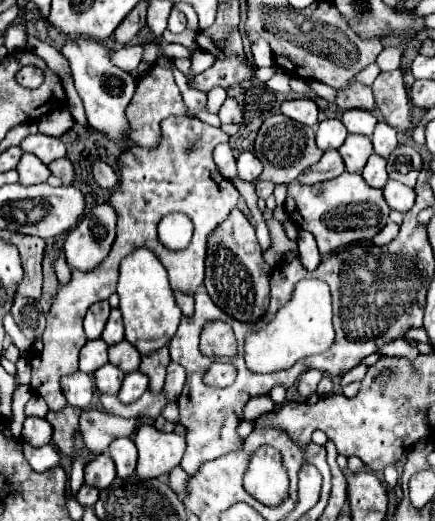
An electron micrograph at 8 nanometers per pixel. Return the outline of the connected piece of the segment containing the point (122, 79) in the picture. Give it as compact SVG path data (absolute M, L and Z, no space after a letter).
M66 38L60 54L70 62L70 70L72 70L72 78L74 78L74 86L84 102L84 110L86 110L86 118L88 124L100 132L104 132L110 140L114 142L128 142L126 138L126 118L124 118L124 110L130 104L132 96L134 96L134 88L136 88L136 80L134 76L122 72L118 66L112 64L110 56L112 50L102 44L96 42L92 38Z

